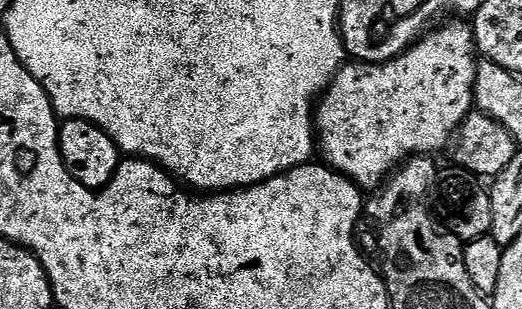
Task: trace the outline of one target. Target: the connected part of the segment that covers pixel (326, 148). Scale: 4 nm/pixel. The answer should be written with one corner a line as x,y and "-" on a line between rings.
447,21
427,32
405,53
387,63
348,62
327,86
314,113
317,147
322,158
364,192
374,192
408,157
427,157
452,142
475,103
477,48
475,32
463,21

